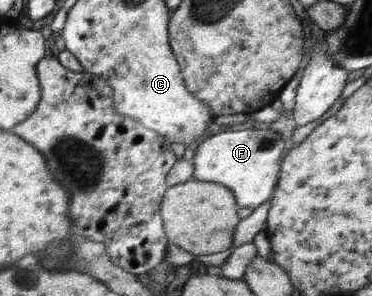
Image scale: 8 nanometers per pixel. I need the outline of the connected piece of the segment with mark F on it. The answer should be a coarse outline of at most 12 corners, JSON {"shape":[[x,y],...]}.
{"shape":[[276,130],[208,135],[192,179],[223,184],[240,208],[275,191],[285,141]]}

